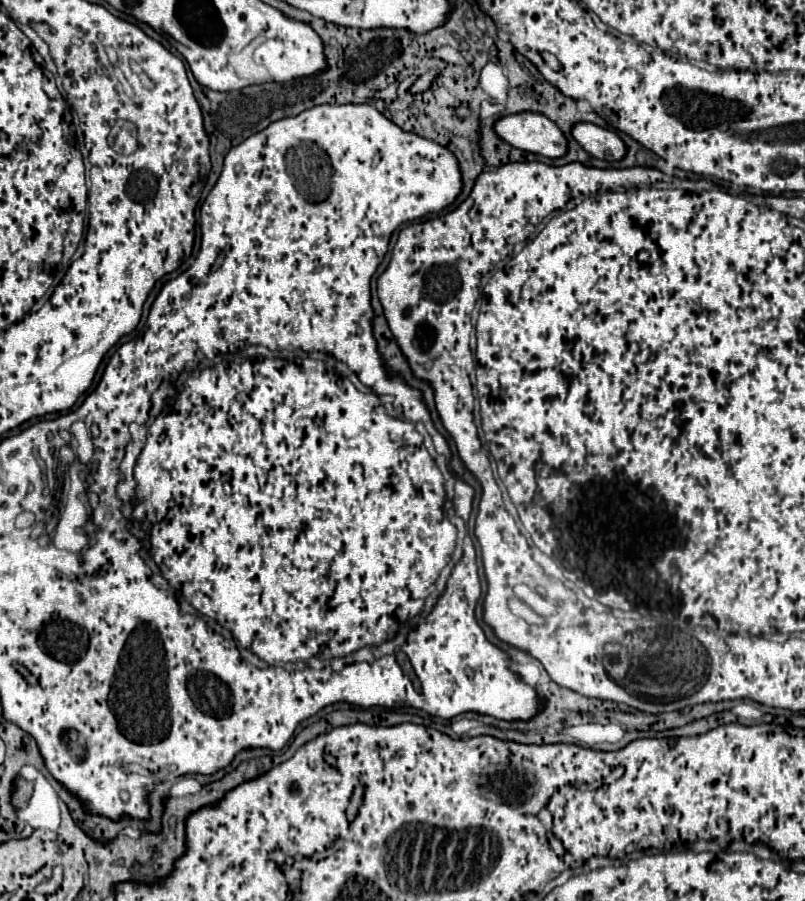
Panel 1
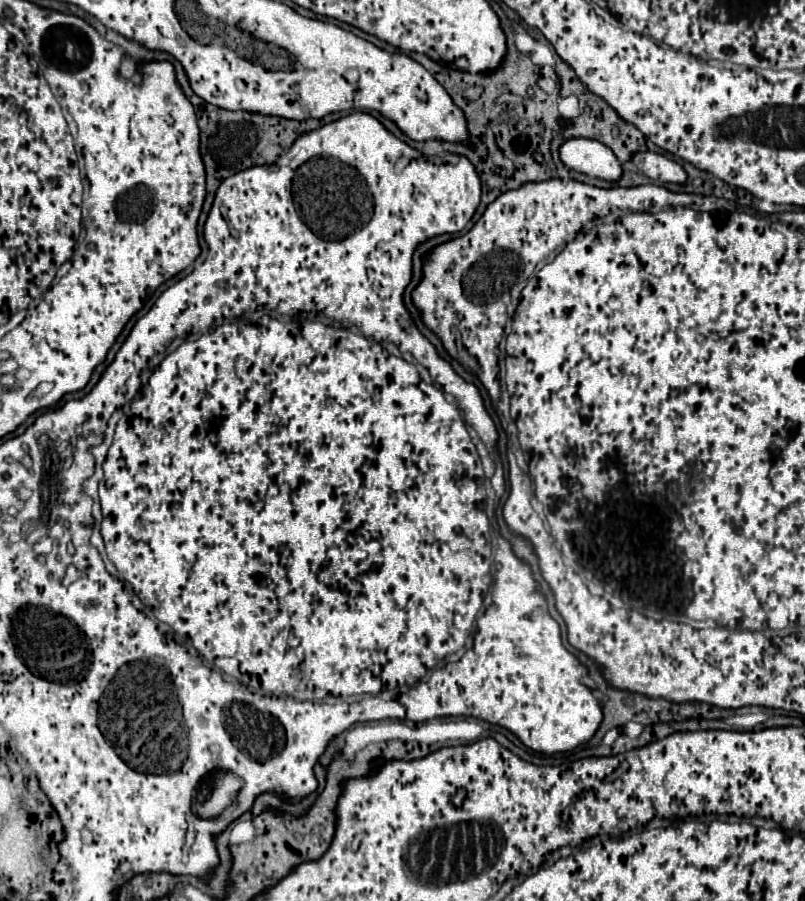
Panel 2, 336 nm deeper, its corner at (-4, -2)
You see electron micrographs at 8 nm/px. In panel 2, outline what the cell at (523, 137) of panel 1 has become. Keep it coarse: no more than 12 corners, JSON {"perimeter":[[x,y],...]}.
{"perimeter":[[566,140],[560,158],[570,170],[606,182],[622,164],[598,140]]}

